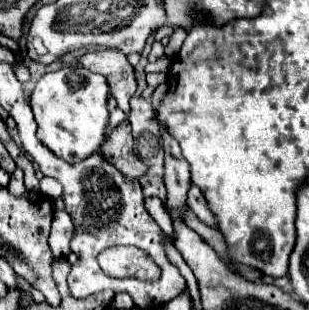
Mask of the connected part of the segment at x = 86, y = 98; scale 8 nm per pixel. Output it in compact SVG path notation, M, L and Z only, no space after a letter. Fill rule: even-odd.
M61 69L57 73L43 75L29 99L35 121L39 125L37 139L67 163L83 161L91 153L101 151L109 125L107 99L109 85L103 75L87 71L85 77L79 77L73 69Z

